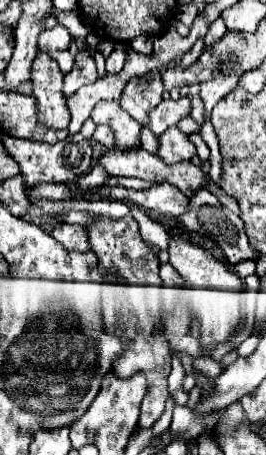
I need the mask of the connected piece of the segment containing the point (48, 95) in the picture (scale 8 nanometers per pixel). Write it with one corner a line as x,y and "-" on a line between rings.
39,52
31,68
33,96
39,102
39,120
51,128
67,128
71,112
63,96
63,72
47,52

